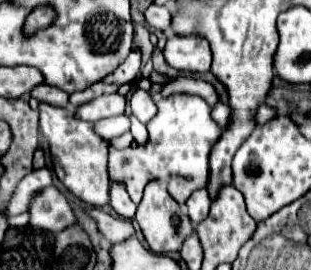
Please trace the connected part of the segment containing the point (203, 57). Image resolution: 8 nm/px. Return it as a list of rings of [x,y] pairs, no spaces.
[[[169,35],[163,55],[177,71],[207,73],[211,69],[209,43],[199,35]]]

